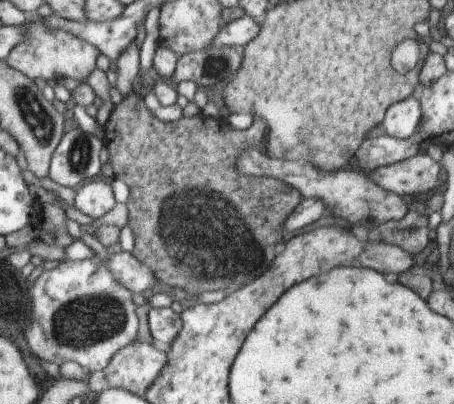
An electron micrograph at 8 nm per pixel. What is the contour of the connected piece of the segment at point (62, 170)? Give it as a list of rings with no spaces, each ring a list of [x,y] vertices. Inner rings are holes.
[[[80,127],[63,135],[51,159],[47,175],[58,185],[77,189],[86,181],[101,177],[99,153],[104,141]]]

